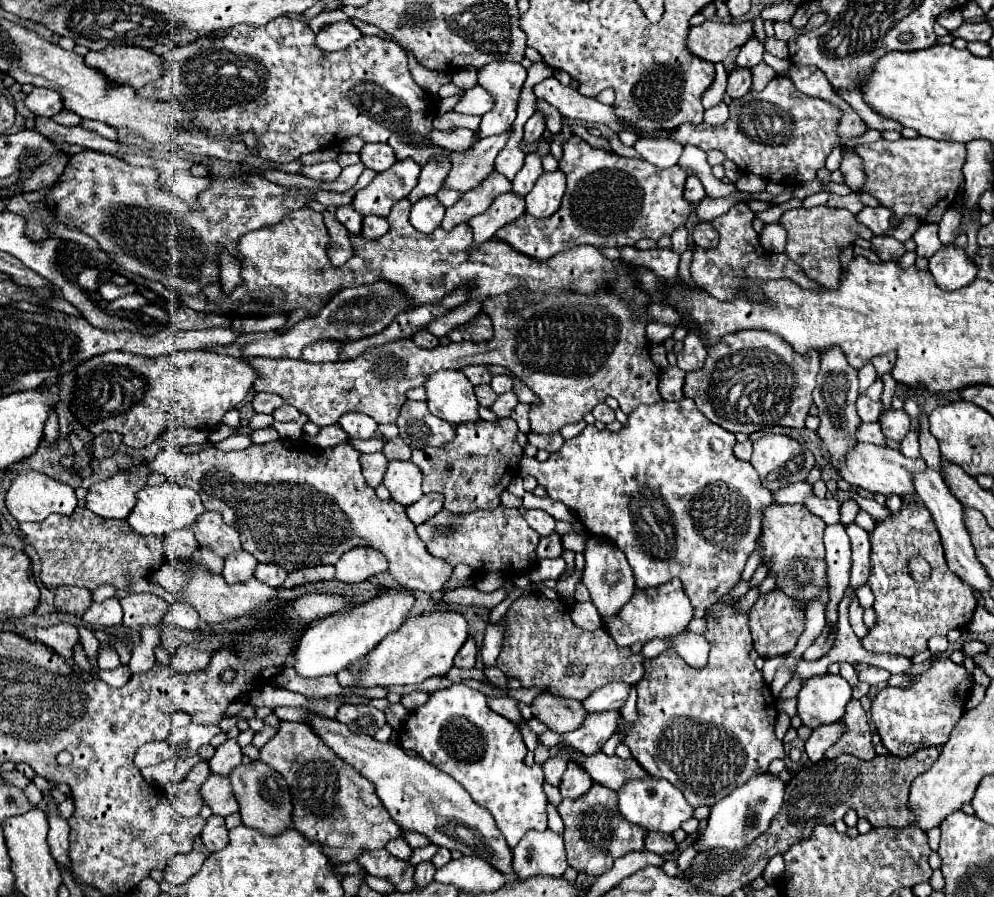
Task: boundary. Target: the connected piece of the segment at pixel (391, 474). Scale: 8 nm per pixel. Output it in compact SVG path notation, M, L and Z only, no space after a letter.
M389 461L383 479L393 501L403 507L413 505L423 495L421 491L421 471L411 461Z

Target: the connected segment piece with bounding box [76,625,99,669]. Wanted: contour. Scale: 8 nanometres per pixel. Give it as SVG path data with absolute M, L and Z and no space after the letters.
M84 626L76 627L79 633L79 639L83 644L86 655L88 656L89 663L95 668L98 669L97 663L97 649L99 646L98 640L94 637L93 633Z

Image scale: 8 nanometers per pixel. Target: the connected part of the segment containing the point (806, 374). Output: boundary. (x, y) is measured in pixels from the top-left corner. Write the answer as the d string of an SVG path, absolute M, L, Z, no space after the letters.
M737 331L721 337L717 343L707 345L707 359L701 369L689 371L685 375L683 395L693 399L699 411L715 425L731 431L731 433L755 433L765 427L795 427L803 429L809 409L813 405L813 389L815 377L819 373L819 353L811 351L807 355L799 355L793 347L783 341L779 335L771 331Z

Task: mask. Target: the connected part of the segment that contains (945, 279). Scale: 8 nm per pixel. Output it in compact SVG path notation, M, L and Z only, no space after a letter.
M953 243L941 247L929 259L929 271L935 277L935 283L941 289L961 289L977 277L977 265L965 257L963 249L957 249Z

